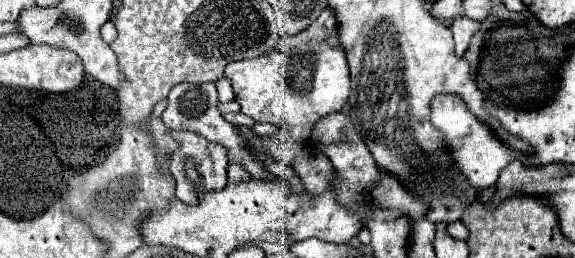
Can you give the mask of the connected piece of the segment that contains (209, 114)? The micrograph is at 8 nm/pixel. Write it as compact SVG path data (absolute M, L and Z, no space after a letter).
M177 84L175 88L171 88L169 96L167 96L167 108L163 112L163 122L167 128L171 130L191 130L191 132L197 132L201 136L205 136L207 140L211 142L217 142L217 144L223 144L225 148L229 148L229 158L231 162L239 162L243 164L249 174L253 178L271 178L271 174L259 164L253 160L253 156L245 150L245 140L239 136L239 132L235 130L233 124L229 124L219 108L217 108L217 90L215 90L215 84L199 84L199 88L195 84Z

